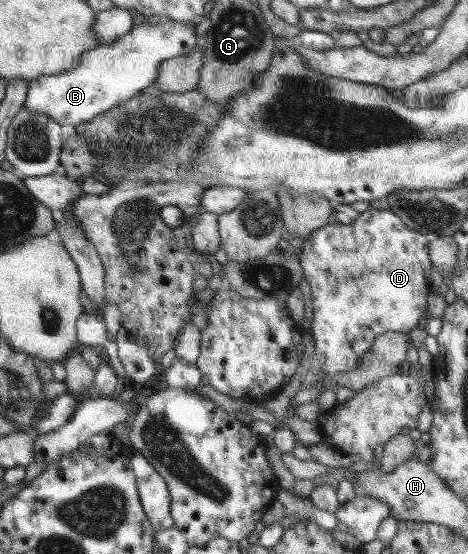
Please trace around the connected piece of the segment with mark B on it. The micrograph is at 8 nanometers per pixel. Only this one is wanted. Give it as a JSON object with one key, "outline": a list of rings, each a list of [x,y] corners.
{"outline":[[[168,18],[160,20],[159,24],[156,25],[151,25],[147,21],[136,25],[131,28],[129,33],[122,35],[117,40],[102,46],[97,45],[95,49],[83,53],[77,67],[52,76],[43,75],[31,82],[29,84],[30,92],[27,95],[26,102],[22,105],[22,109],[45,113],[47,117],[54,118],[65,129],[75,128],[100,113],[114,108],[115,105],[127,101],[129,97],[143,92],[146,87],[156,81],[157,70],[162,61],[167,58],[182,56],[198,44],[202,44],[198,42],[195,36],[195,28],[195,23],[183,23]]]}

